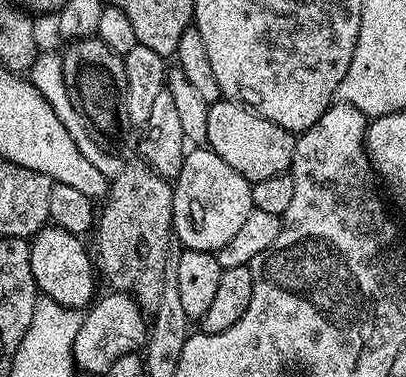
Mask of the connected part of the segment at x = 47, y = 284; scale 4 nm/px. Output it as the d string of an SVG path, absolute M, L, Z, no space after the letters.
M49 223L31 237L28 246L30 270L34 274L37 289L47 299L58 302L63 308L83 309L93 299L92 290L95 284L98 284L98 276L89 249L87 252L80 240L83 239L77 233L67 232L57 224Z

